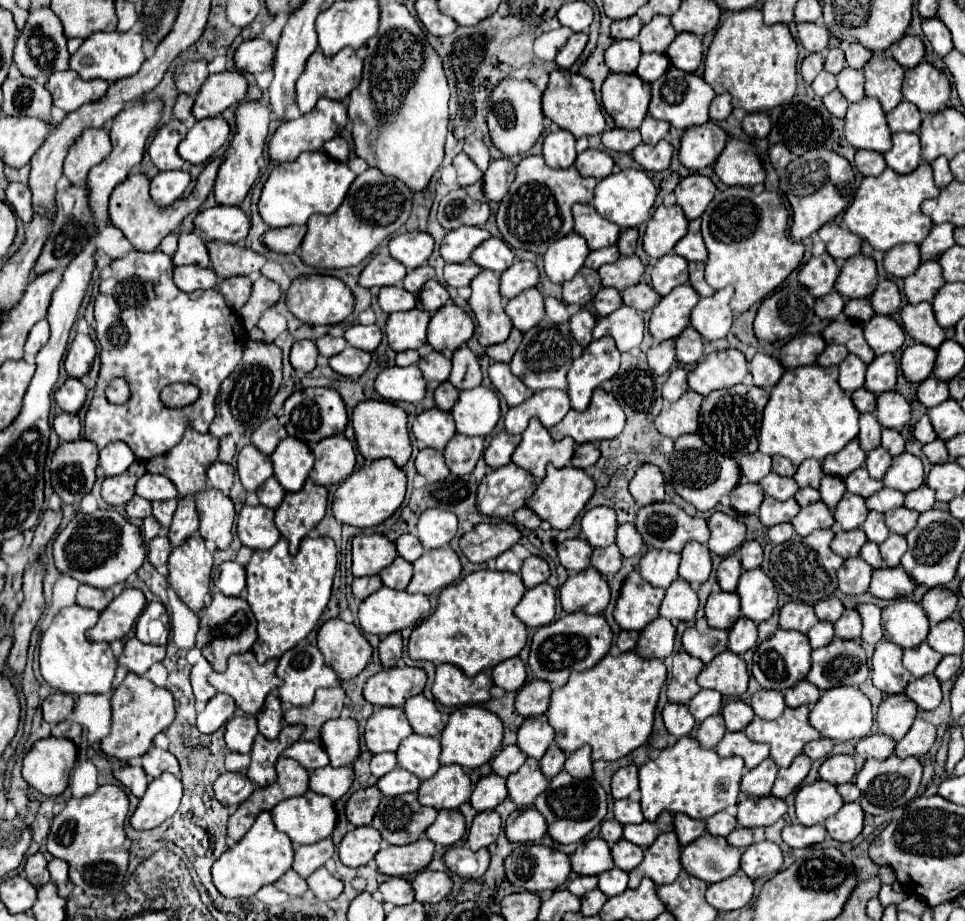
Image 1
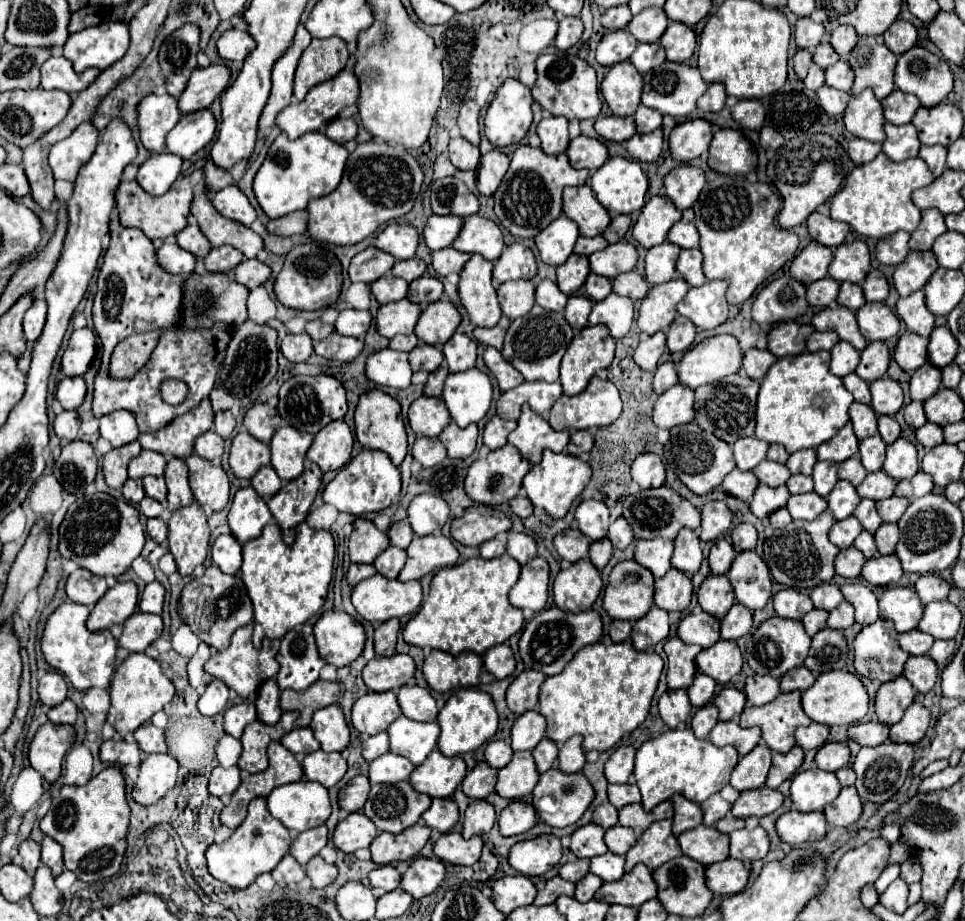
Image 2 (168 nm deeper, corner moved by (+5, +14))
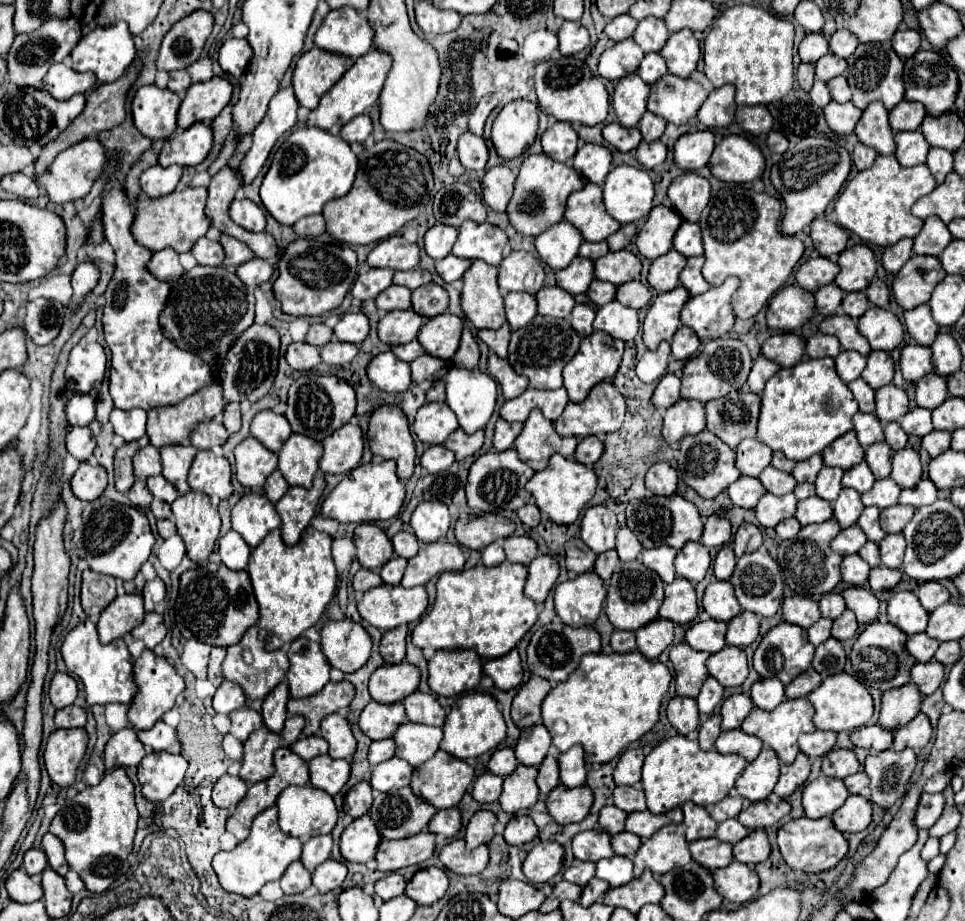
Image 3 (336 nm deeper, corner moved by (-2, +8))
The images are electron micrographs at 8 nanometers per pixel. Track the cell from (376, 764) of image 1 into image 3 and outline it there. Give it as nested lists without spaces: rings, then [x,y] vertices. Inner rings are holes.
[[[393,738],[371,742],[371,748],[369,748],[369,764],[371,766],[377,766],[377,764],[393,758],[393,754],[395,754],[395,742],[393,742]]]

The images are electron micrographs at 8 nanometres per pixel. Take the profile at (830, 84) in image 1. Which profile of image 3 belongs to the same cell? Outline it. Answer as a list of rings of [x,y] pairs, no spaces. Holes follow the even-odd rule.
[[[815,80],[815,84],[813,84],[809,96],[811,96],[811,100],[813,100],[815,104],[819,104],[819,106],[827,106],[827,104],[831,102],[829,88],[827,88],[827,84],[825,84],[823,80]]]

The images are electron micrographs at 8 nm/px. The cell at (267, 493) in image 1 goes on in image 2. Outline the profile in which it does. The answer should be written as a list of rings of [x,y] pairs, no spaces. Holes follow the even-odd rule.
[[[264,466],[256,472],[256,476],[250,480],[252,486],[256,488],[256,492],[264,498],[270,498],[272,494],[276,494],[282,486],[282,480],[278,478],[278,474],[272,470],[272,466]]]

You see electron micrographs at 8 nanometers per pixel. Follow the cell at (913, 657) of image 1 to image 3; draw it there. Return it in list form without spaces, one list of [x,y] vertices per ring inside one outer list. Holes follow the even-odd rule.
[[[925,632],[907,636],[907,644],[905,648],[909,650],[909,654],[913,654],[917,658],[917,662],[929,662],[935,654],[935,650],[939,648],[939,640],[927,636]]]

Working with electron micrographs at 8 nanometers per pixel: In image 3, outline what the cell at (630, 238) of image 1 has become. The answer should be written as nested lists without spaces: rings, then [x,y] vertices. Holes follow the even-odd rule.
[[[623,224],[615,234],[611,234],[607,238],[607,244],[611,250],[623,250],[631,244],[633,236],[637,234],[637,226],[635,224]]]

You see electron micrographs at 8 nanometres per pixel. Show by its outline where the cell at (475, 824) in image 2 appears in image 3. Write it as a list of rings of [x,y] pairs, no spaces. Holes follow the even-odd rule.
[[[479,810],[473,814],[473,818],[467,824],[465,842],[467,848],[475,848],[479,844],[487,844],[495,836],[495,824],[497,816],[491,810]]]

